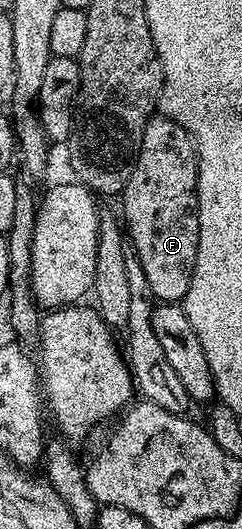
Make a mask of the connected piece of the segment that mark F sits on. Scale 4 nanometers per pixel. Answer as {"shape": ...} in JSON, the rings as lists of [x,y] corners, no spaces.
{"shape":[[[165,116],[148,120],[138,157],[134,159],[132,176],[122,189],[120,201],[120,214],[129,245],[140,260],[140,268],[144,268],[144,276],[155,299],[162,304],[181,303],[188,292],[188,284],[192,284],[192,268],[196,264],[198,247],[198,156],[194,152],[194,139],[186,135],[180,124]]]}

